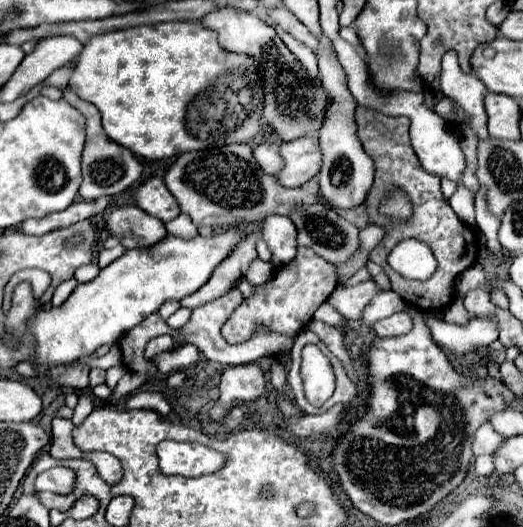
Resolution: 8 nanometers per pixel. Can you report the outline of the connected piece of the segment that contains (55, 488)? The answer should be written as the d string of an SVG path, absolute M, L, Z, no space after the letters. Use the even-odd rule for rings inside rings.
M63 466L49 468L49 470L45 470L43 474L37 476L35 488L39 492L47 490L47 492L53 492L53 494L67 496L75 490L75 472L69 470L69 468L63 468Z

